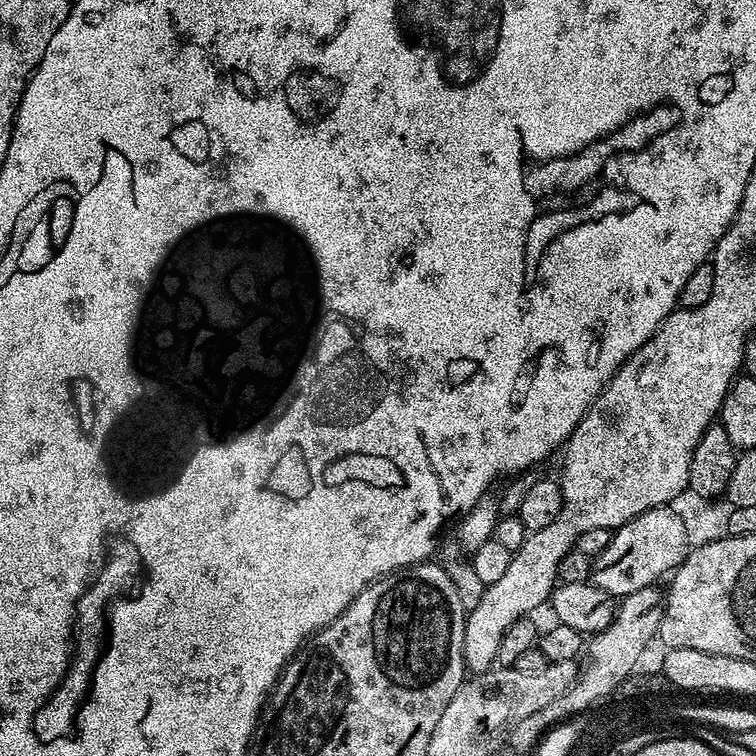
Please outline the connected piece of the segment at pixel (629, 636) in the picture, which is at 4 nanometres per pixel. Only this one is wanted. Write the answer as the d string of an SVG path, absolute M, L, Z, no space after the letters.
M659 587L643 588L634 590L634 594L623 597L617 603L616 617L614 622L604 632L597 632L587 641L586 657L588 665L579 669L574 686L562 698L550 702L550 706L542 706L542 710L531 714L528 718L523 718L513 724L507 733L506 742L516 752L531 753L537 747L538 741L553 726L567 721L575 712L584 712L591 709L603 693L612 695L616 688L624 680L631 677L637 671L636 663L640 660L640 655L644 652L644 647L651 640L657 639L660 631L660 619L664 617L664 601L666 599L663 591L659 592Z

